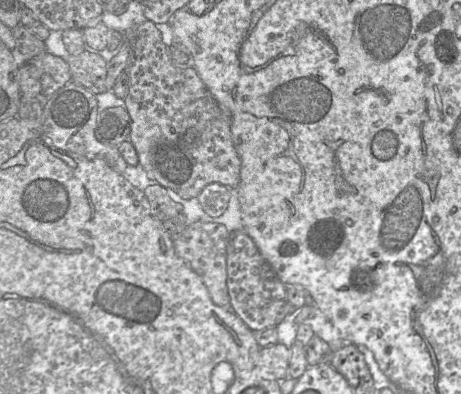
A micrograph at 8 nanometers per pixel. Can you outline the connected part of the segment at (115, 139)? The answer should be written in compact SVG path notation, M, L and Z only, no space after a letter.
M125 106L110 107L98 111L95 136L107 145L118 147L122 142L130 140L131 118Z

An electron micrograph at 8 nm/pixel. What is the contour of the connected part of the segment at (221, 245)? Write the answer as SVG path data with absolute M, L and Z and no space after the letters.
M197 221L189 224L173 241L177 255L200 277L215 305L223 309L230 309L227 288L228 237L229 232L223 224Z

